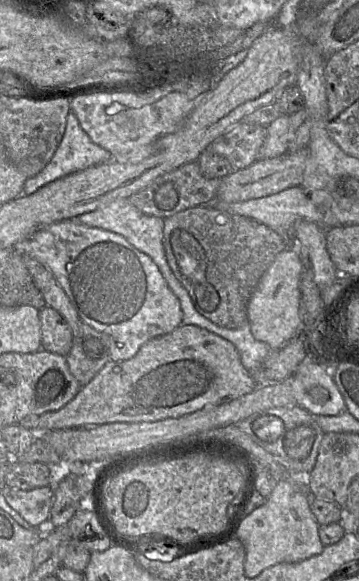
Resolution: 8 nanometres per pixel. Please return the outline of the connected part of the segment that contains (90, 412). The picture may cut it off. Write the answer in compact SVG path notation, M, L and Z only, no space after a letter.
M180 325L171 333L155 337L143 344L134 357L123 361L109 361L96 376L79 390L63 408L23 418L19 425L35 431L98 426L108 423L156 422L179 418L203 408L229 403L256 388L256 382L243 366L236 347L228 340L195 325Z

